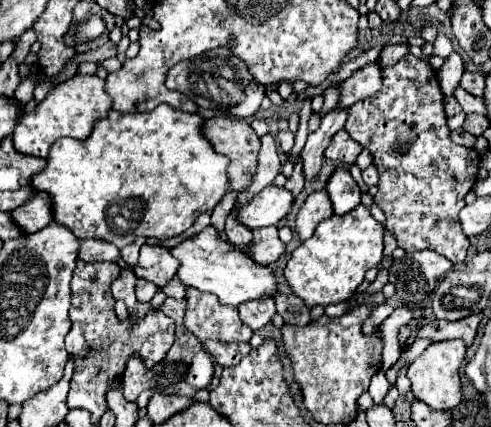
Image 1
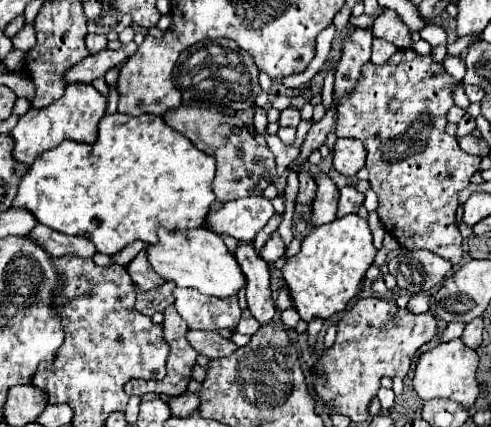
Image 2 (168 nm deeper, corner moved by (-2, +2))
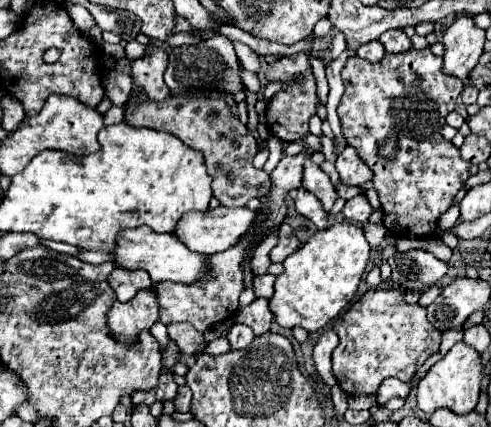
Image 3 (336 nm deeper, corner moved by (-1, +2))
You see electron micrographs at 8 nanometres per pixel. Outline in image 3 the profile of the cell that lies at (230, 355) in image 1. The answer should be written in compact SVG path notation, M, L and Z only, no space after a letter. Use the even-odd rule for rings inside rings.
M169 324L167 330L169 330L169 338L175 340L179 350L185 354L199 354L207 346L207 340L203 338L203 334L193 330L191 324Z

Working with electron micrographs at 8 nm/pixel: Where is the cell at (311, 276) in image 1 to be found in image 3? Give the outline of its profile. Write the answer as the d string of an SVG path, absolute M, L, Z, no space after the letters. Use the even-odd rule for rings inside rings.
M337 222L315 232L297 252L285 258L285 272L275 280L275 294L269 300L269 308L279 326L301 326L307 332L317 332L329 320L337 318L355 296L369 256L371 248L363 236L363 230L351 222Z

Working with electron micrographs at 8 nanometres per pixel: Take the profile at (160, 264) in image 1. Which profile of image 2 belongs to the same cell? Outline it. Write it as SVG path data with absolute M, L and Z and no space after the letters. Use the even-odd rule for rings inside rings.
M142 250L142 254L138 254L138 258L134 258L134 262L130 262L126 266L126 272L130 274L134 286L138 286L144 292L162 284L162 278L158 278L158 274L154 274L152 266L146 262L146 252L144 250Z

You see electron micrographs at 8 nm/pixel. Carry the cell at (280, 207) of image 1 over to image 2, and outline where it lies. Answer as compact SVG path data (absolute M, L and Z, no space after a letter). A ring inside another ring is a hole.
M264 196L238 198L226 202L220 210L206 214L204 224L208 230L220 236L232 236L234 240L254 240L258 230L274 216L272 202Z

